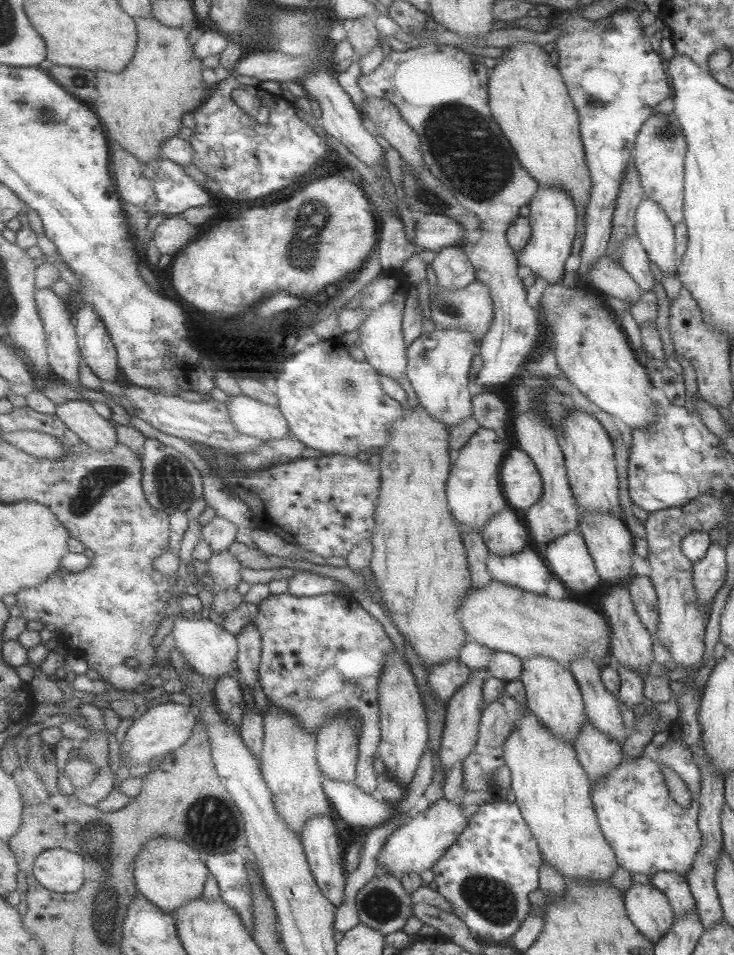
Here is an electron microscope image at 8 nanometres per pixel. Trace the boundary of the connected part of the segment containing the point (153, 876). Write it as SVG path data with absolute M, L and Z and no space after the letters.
M170 836L155 838L144 847L138 857L135 873L140 892L168 912L178 912L203 896L212 874L205 854L192 848L185 840Z

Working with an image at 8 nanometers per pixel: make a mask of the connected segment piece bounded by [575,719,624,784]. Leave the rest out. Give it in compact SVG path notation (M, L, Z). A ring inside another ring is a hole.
M589 719L585 721L575 747L585 771L588 772L591 784L599 782L605 774L615 770L623 761L621 745L617 740L596 730Z

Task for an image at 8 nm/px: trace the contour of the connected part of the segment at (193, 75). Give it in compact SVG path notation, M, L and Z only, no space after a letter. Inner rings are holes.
M138 18L139 48L133 63L122 74L106 72L98 73L100 100L96 105L96 113L101 117L110 138L119 142L128 152L135 154L142 162L157 164L163 158L165 142L180 136L184 130L184 116L200 109L207 100L208 86L204 80L204 62L198 56L196 44L190 40L190 27L172 28L157 18Z

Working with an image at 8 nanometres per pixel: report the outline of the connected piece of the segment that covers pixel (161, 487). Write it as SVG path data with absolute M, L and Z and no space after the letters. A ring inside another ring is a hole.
M158 438L146 440L143 456L145 468L144 486L150 504L171 516L178 512L188 513L192 506L205 496L204 476L196 464L184 452L166 446Z

